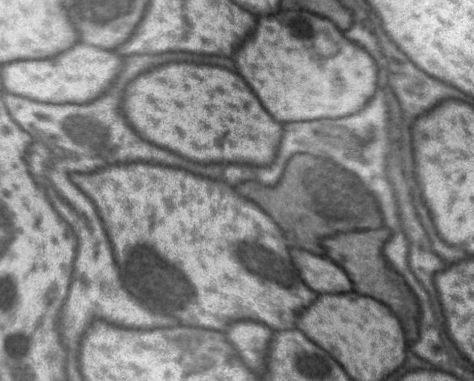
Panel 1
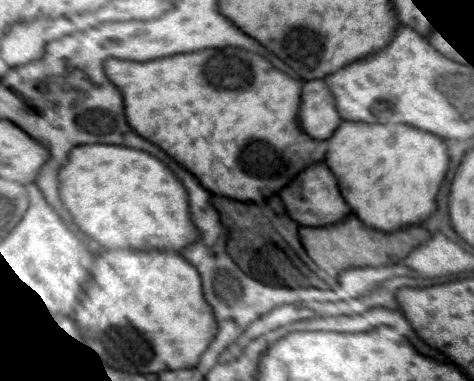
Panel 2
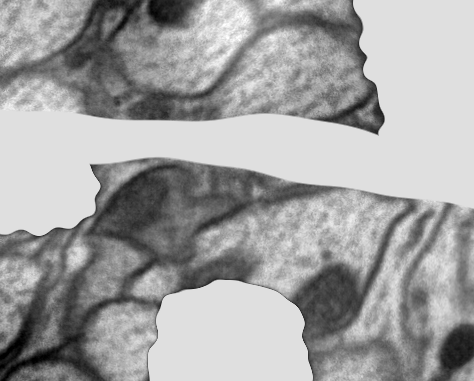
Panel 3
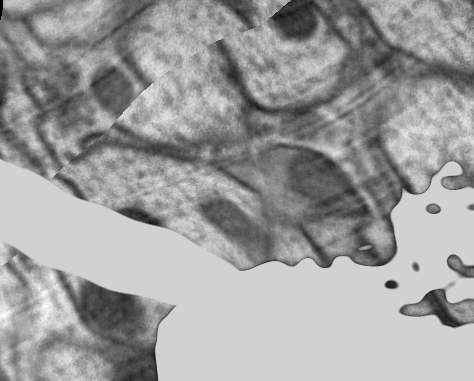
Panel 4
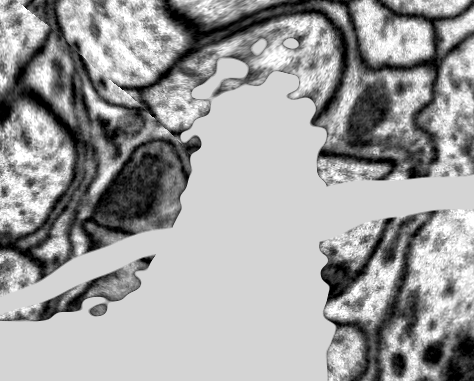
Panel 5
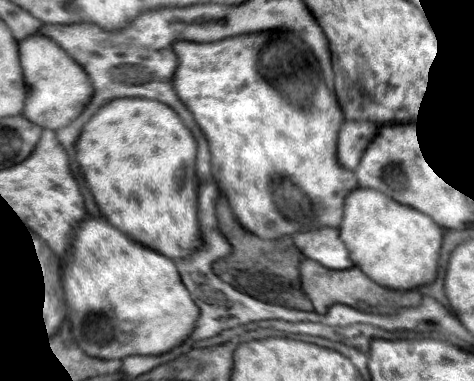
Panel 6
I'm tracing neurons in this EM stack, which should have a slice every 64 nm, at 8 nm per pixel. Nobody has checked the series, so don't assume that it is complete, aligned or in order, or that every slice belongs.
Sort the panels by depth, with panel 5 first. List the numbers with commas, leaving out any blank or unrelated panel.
5, 1, 6, 3, 4, 2

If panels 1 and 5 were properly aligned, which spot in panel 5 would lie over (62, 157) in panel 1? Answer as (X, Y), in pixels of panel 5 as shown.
(399, 138)

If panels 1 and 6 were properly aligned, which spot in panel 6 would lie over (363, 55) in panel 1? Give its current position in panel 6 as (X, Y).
(159, 354)

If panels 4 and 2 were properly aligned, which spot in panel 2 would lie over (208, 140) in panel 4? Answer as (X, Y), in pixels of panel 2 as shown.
(193, 203)

